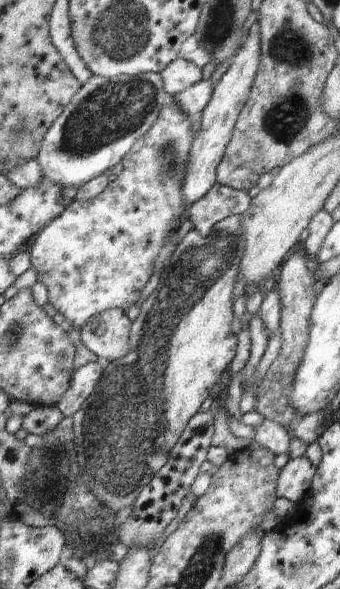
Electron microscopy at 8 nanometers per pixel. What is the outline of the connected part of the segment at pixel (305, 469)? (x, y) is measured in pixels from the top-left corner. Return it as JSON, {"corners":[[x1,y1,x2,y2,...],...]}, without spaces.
{"corners":[[305,457,288,459,276,481,276,497,296,504,311,485,316,467]]}

